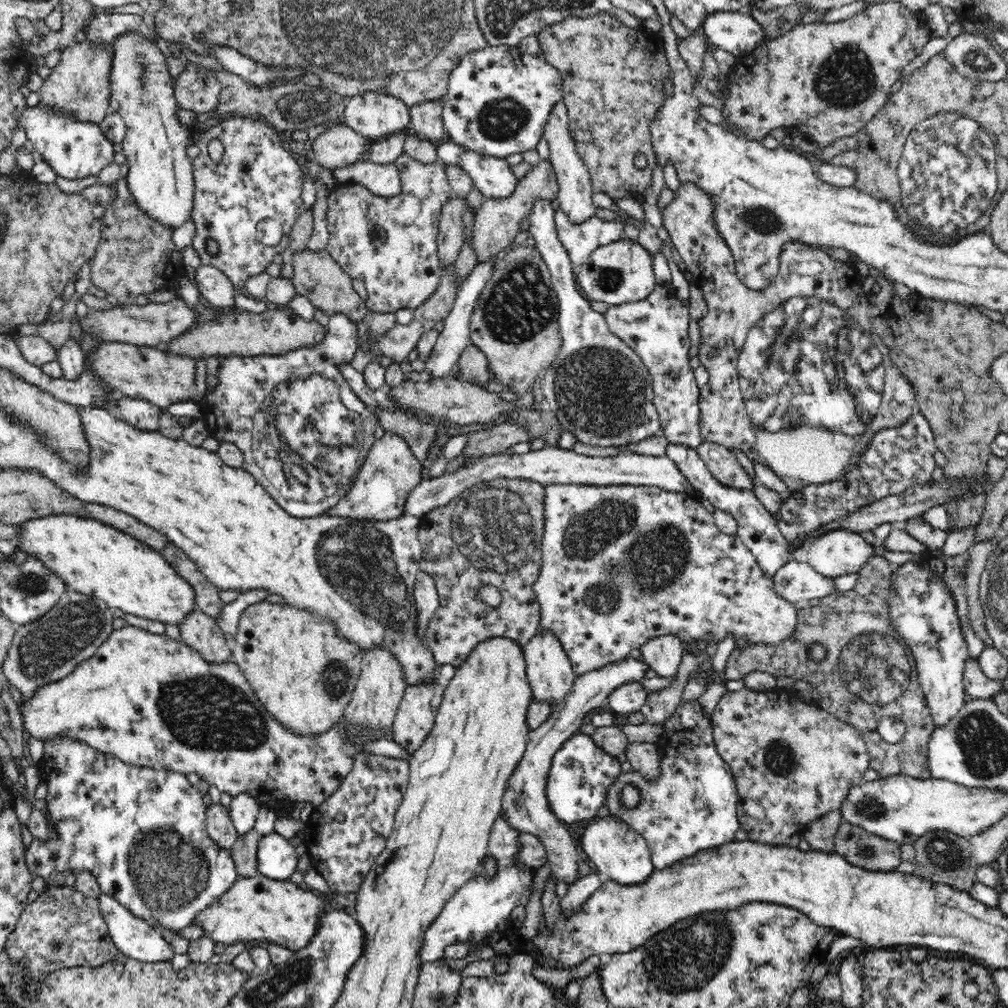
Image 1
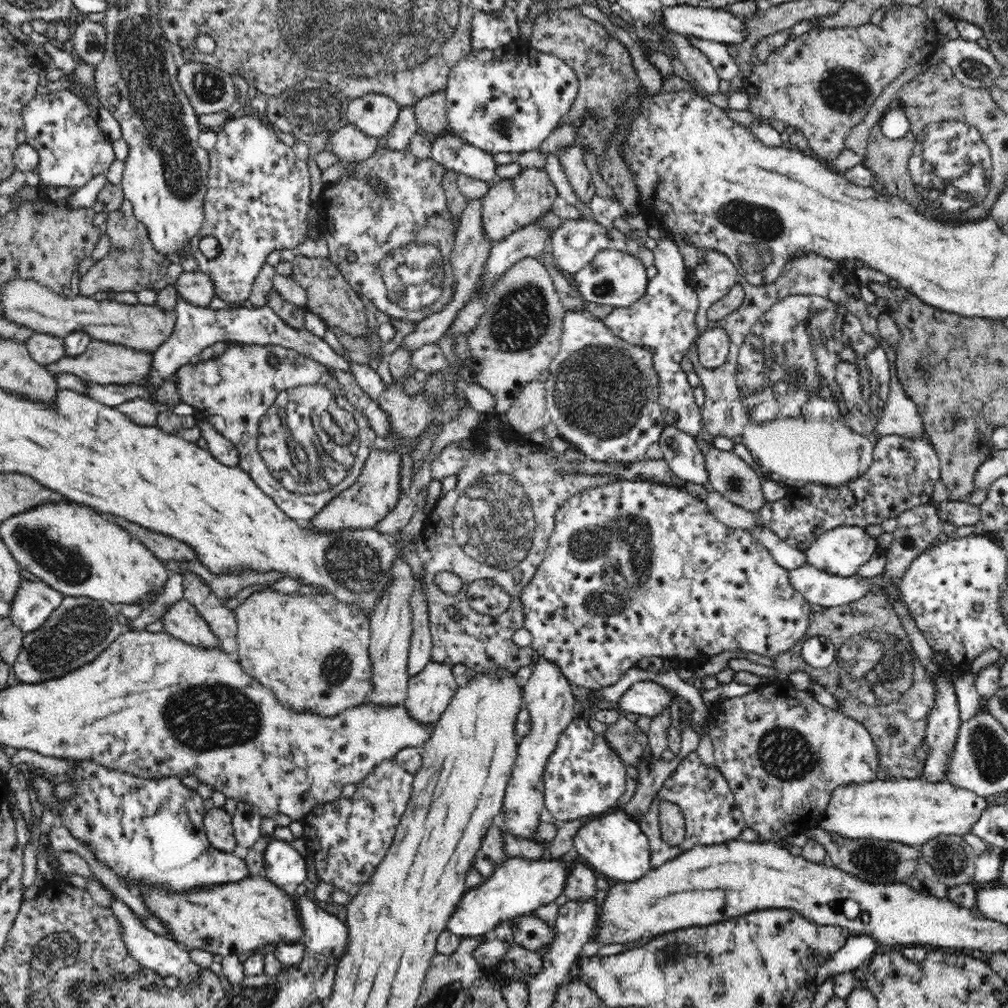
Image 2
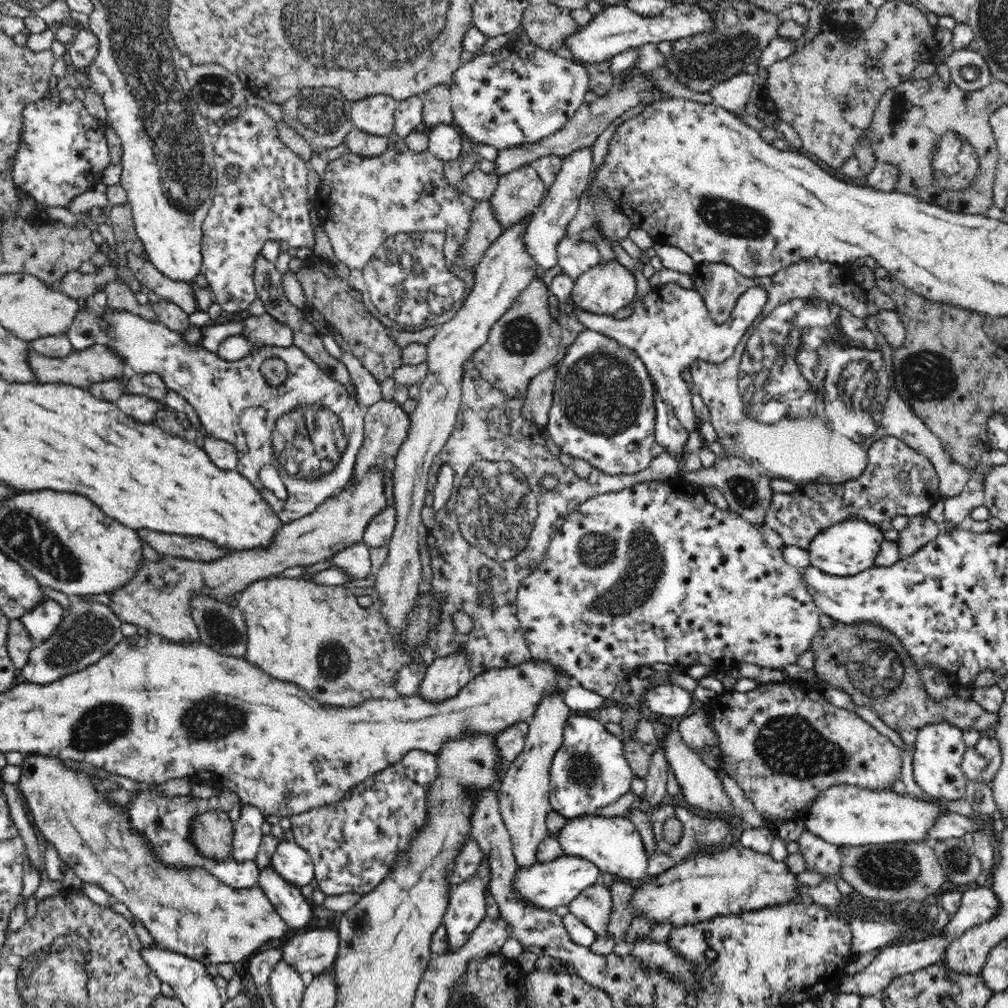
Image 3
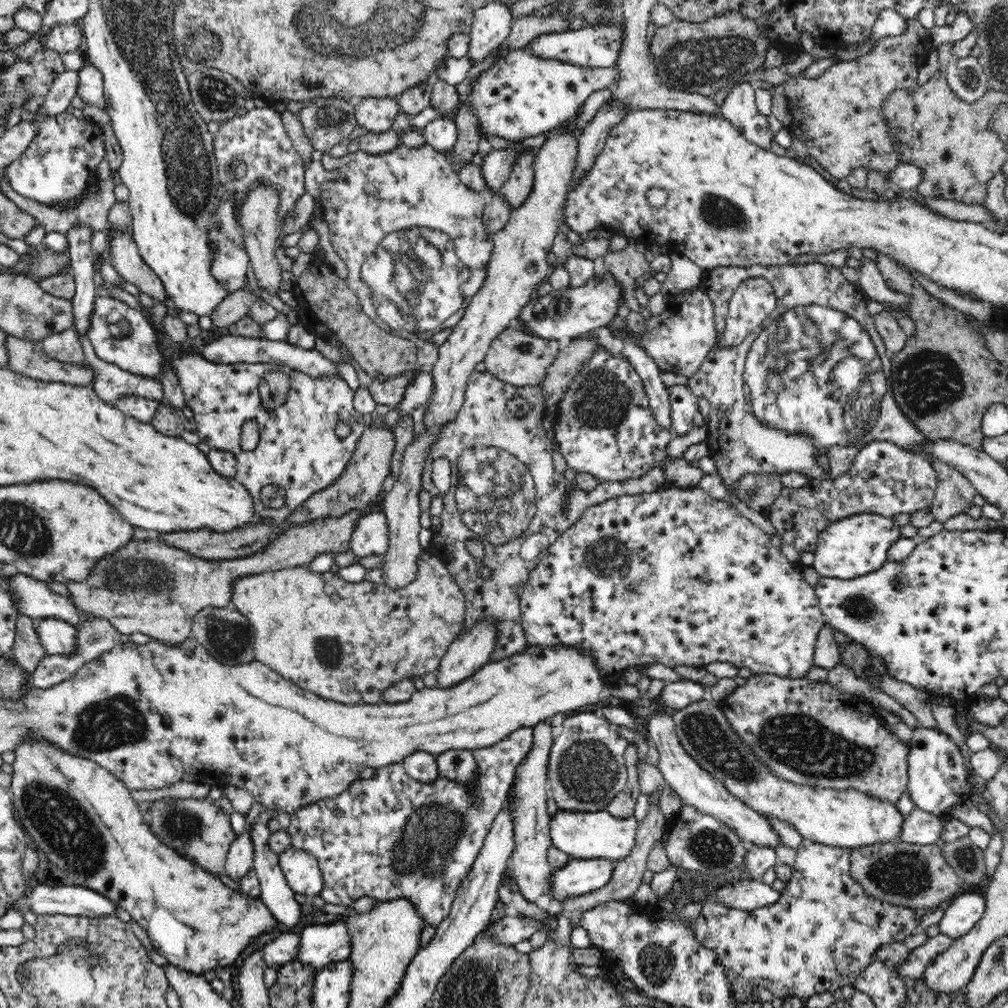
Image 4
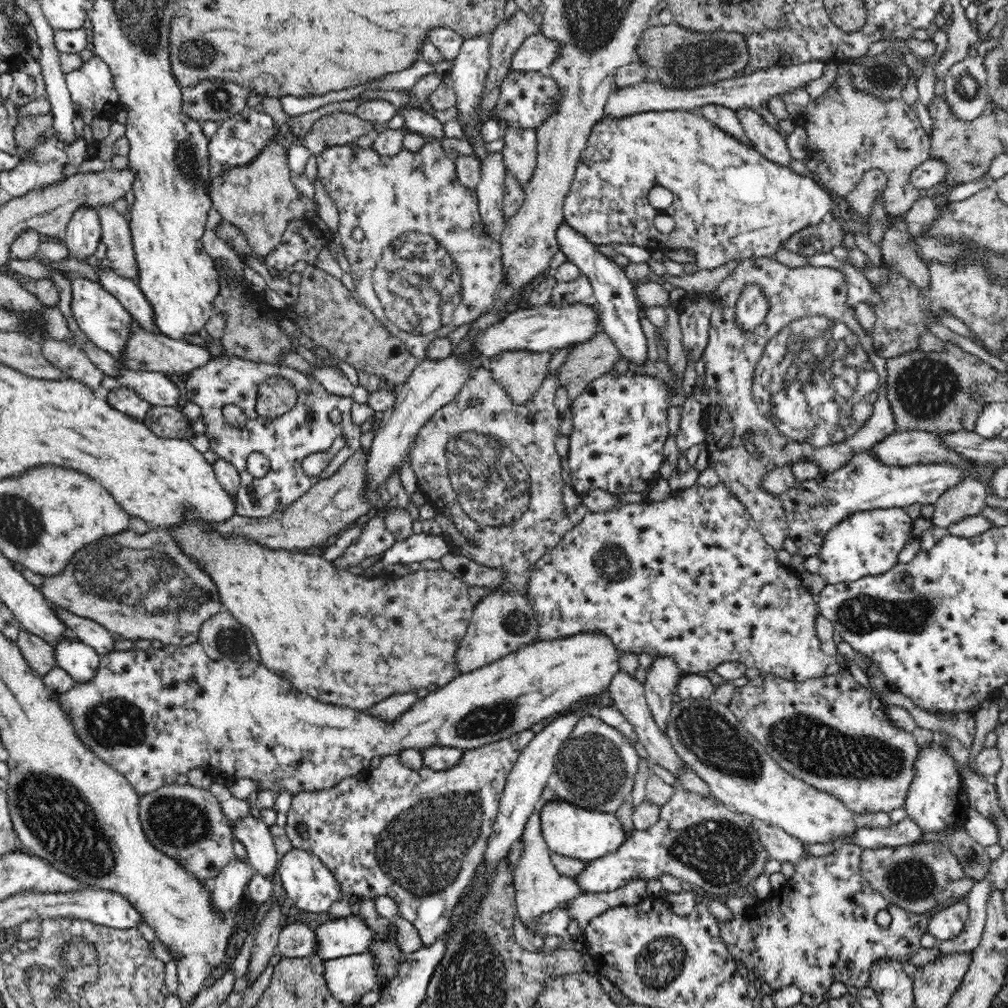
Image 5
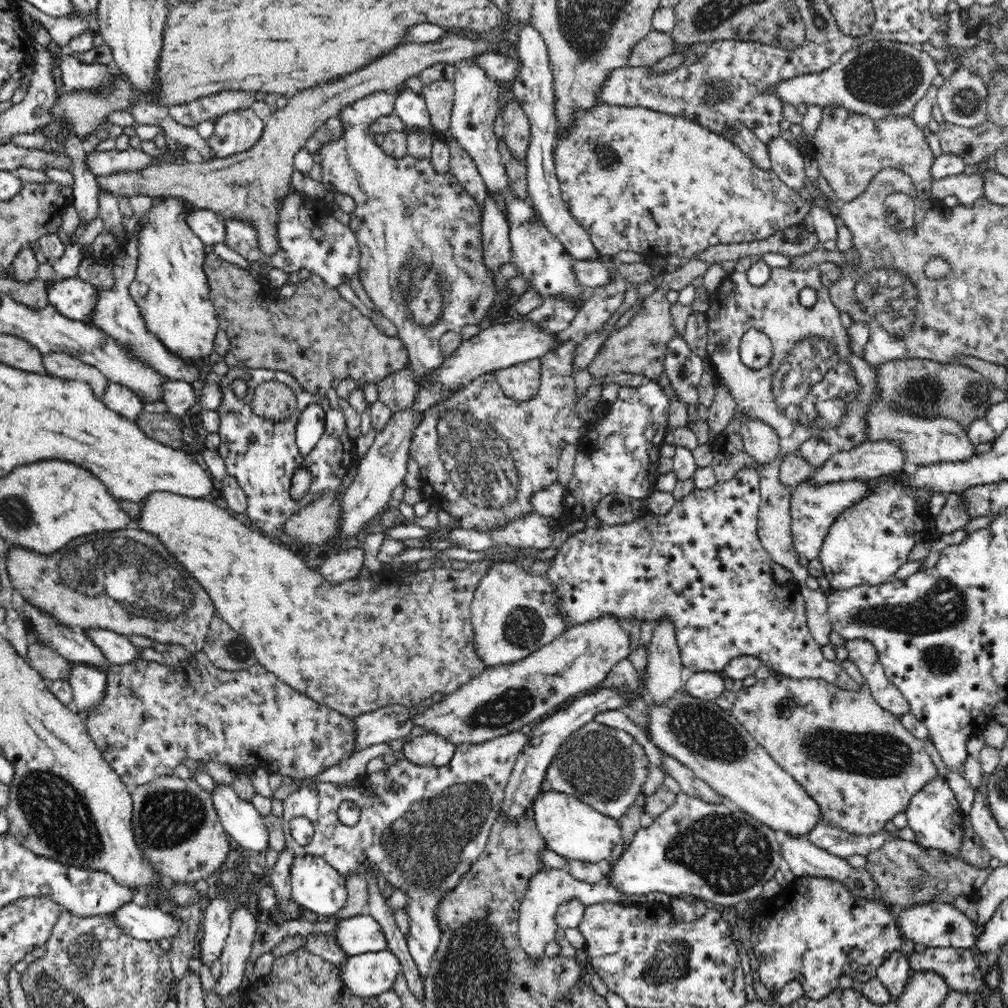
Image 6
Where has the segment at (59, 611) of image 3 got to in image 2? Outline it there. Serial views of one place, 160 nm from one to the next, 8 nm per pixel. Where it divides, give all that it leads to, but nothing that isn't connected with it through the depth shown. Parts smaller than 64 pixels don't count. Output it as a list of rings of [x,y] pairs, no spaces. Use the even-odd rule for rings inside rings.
[[[24,579],[19,587],[9,617],[23,633],[34,632],[61,606],[65,597],[42,581]]]

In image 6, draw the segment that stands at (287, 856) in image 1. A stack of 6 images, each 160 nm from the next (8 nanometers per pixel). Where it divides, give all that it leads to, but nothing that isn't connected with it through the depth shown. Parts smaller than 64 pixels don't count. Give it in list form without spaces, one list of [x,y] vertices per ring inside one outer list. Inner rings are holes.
[[[316,855],[298,856],[291,866],[291,897],[302,909],[312,910],[326,919],[338,915],[339,910],[347,901],[347,882],[324,857]]]

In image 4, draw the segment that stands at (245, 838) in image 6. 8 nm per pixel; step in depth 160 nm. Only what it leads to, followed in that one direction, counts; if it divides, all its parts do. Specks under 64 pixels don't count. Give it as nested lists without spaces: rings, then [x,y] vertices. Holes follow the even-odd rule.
[[[255,823],[250,828],[250,839],[254,847],[253,869],[258,875],[263,903],[277,919],[286,926],[293,927],[300,922],[300,905],[296,894],[286,883],[286,877],[279,865],[279,854],[269,847],[273,832],[267,825]]]

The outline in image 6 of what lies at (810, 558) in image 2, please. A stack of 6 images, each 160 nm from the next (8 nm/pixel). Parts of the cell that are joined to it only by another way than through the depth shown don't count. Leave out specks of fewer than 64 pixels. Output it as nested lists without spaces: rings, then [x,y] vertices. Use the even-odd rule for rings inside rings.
[[[885,475],[876,479],[876,486],[854,502],[853,506],[840,512],[832,524],[824,543],[820,548],[819,559],[823,566],[824,576],[828,579],[831,590],[852,590],[858,586],[878,586],[886,583],[894,573],[908,562],[908,555],[918,542],[931,537],[929,521],[930,512],[927,506],[921,506],[916,497],[916,489],[910,487],[904,477]]]

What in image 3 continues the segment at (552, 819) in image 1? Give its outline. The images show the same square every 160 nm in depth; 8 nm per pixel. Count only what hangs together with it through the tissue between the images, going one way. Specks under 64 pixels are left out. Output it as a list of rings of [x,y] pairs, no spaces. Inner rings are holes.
[[[600,882],[586,887],[569,904],[569,912],[590,927],[597,938],[611,937],[608,925],[612,909],[610,889],[600,885]]]

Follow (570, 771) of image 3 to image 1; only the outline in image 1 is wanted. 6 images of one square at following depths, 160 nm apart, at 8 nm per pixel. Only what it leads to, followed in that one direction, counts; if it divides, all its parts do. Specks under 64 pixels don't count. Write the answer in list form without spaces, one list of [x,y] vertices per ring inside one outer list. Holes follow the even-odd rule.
[[[578,730],[556,751],[546,778],[546,796],[550,810],[562,823],[595,819],[598,810],[606,803],[610,785],[621,773],[620,762],[602,750],[592,736]]]

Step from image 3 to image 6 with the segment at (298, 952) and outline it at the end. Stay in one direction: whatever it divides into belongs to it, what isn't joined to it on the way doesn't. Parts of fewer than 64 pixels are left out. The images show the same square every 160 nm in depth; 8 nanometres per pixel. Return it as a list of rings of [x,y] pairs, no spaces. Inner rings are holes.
[[[369,913],[338,919],[334,936],[340,943],[340,949],[348,956],[388,950],[383,928]]]

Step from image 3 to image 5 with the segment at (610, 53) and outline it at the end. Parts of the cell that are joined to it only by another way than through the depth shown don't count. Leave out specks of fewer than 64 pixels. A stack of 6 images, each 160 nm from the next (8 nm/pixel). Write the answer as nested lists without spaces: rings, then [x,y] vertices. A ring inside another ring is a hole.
[[[542,33],[530,36],[515,53],[510,62],[510,71],[546,71],[559,56],[559,45],[551,42]]]

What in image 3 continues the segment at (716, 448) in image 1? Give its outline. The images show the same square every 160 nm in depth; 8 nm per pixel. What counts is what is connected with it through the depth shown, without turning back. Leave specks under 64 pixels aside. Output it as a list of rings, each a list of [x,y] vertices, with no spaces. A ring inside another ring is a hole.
[[[718,458],[714,468],[703,468],[697,472],[684,470],[684,481],[698,489],[706,486],[716,487],[722,492],[729,509],[737,512],[744,519],[758,525],[761,528],[766,526],[766,511],[772,504],[774,492],[772,491],[772,478],[762,474],[759,470],[748,465],[742,458]]]

